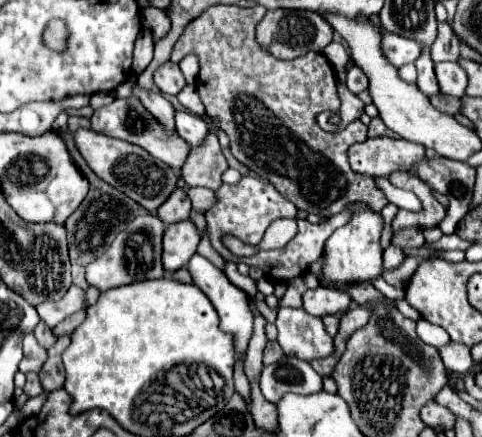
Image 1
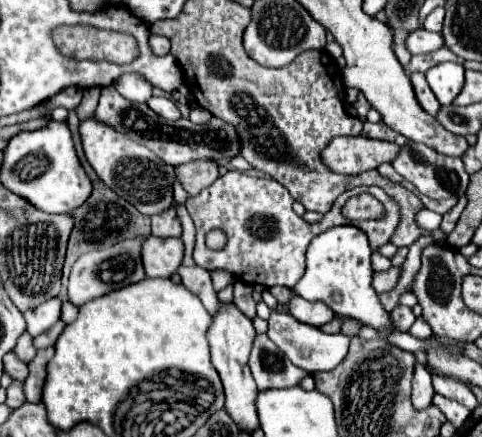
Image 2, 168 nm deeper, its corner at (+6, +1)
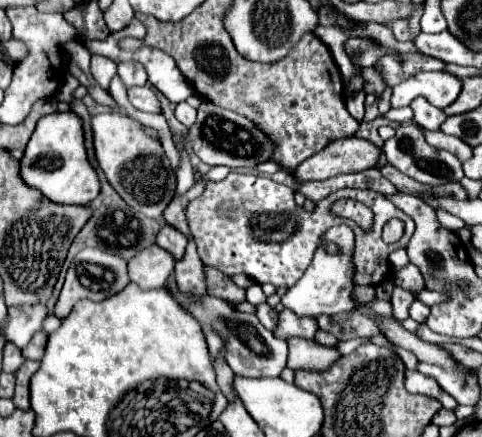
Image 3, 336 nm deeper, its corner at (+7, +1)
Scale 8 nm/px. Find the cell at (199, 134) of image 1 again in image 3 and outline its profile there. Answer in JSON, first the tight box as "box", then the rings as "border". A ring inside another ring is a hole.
{"box":[127,86,163,114],"border":[[[149,86],[129,88],[127,94],[129,94],[129,100],[131,100],[131,104],[133,104],[135,108],[139,108],[139,110],[143,110],[143,112],[151,112],[151,114],[161,114],[161,112],[163,112],[163,110],[161,110],[161,102],[159,102],[159,98],[155,96],[153,88],[149,88]]]}

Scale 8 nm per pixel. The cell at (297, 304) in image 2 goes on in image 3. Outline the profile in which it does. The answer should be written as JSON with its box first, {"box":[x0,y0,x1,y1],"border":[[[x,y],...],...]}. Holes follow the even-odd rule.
{"box":[273,308,319,340],"border":[[[283,308],[279,314],[279,326],[273,334],[283,338],[283,340],[287,340],[291,336],[313,338],[317,330],[319,330],[319,326],[317,326],[317,320],[313,316],[293,316],[293,312]]]}

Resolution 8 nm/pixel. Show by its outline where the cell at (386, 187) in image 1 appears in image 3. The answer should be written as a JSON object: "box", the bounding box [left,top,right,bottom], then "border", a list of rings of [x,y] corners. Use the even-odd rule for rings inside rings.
{"box":[437,210,463,230],"border":[[[437,210],[437,222],[443,226],[443,228],[449,228],[449,230],[457,230],[457,228],[463,228],[463,220],[461,218],[457,218],[457,216],[453,216],[453,214],[445,214],[445,212],[441,212],[441,210]]]}

